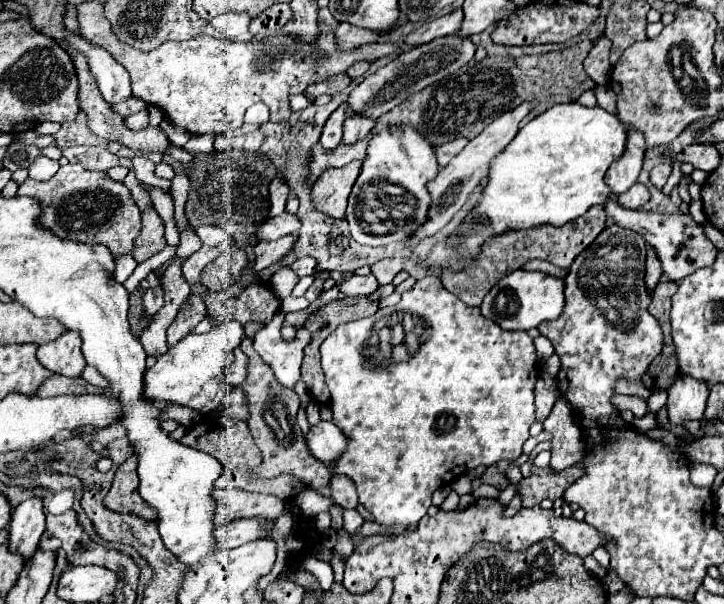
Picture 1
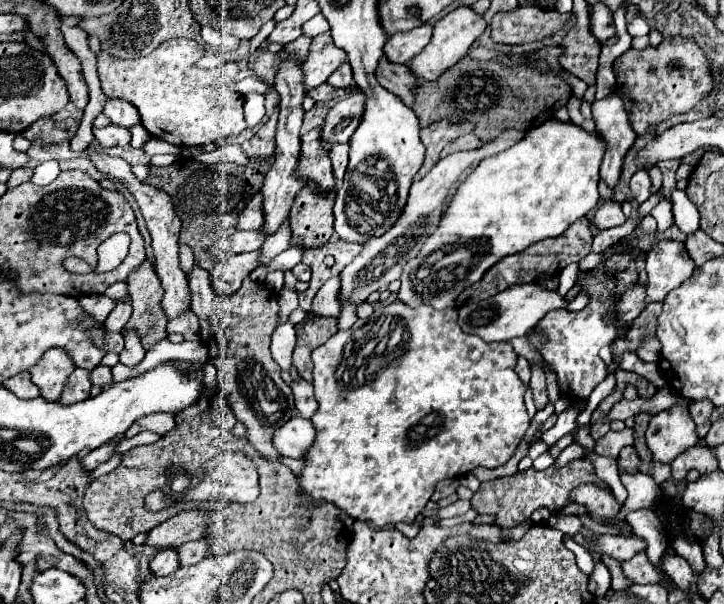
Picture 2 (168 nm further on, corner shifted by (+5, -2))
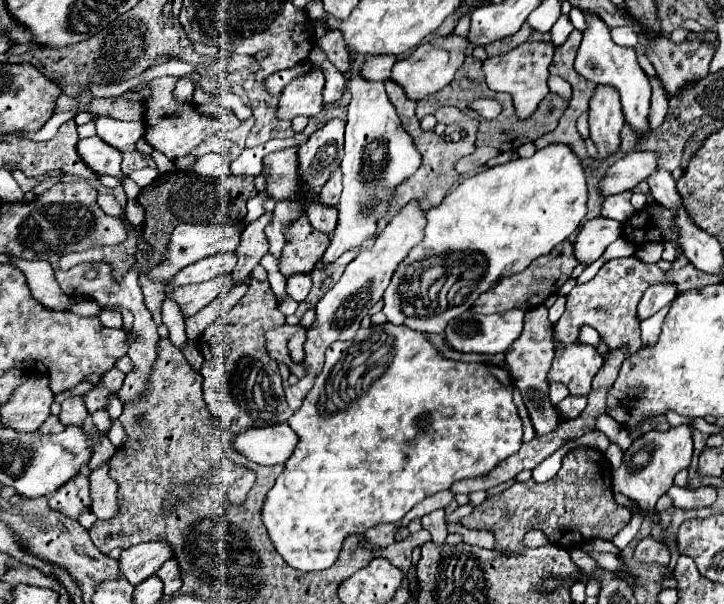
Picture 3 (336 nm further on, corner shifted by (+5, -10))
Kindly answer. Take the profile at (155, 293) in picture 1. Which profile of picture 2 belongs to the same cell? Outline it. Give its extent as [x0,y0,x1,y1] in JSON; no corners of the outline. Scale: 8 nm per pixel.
[120,329,144,367]

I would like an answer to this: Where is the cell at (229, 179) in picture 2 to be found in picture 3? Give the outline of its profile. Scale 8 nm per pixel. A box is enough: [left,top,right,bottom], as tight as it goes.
[136,171,258,263]

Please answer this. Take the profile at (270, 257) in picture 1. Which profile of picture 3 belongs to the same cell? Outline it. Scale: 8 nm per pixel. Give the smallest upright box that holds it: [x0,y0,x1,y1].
[164,275,232,319]

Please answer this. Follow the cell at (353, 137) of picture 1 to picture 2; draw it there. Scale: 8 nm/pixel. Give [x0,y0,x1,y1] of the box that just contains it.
[330,143,348,183]

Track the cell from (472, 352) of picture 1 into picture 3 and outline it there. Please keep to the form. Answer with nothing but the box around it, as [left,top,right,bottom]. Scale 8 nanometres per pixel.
[262,323,522,573]

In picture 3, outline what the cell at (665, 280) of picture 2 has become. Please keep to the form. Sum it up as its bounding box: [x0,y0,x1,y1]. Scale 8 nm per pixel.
[638,283,676,321]

